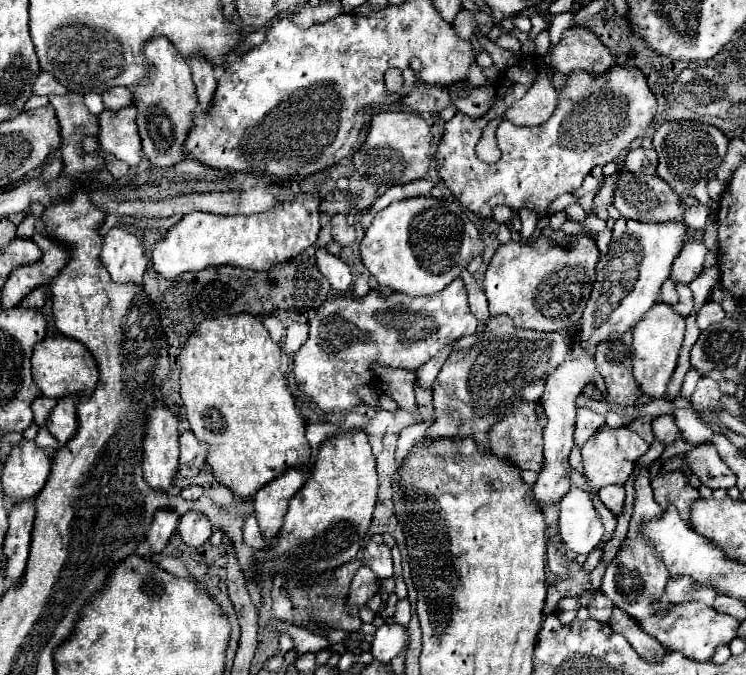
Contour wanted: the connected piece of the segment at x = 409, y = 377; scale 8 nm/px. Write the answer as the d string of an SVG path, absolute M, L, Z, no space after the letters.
M375 364L375 372L379 372L381 388L387 392L401 408L415 408L413 396L413 372L411 370L395 370Z

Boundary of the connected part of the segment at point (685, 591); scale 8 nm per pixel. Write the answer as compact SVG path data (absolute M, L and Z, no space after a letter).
M669 580L665 586L665 592L661 594L661 598L657 598L657 608L655 612L661 612L663 606L669 604L681 604L681 602L703 602L713 606L717 592L713 592L713 588L697 588L697 584L693 584L693 580Z

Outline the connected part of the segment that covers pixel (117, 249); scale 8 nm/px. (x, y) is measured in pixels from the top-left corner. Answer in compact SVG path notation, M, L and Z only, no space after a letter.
M111 228L103 238L99 258L111 274L113 282L143 286L143 274L149 264L149 254L145 252L137 236L121 228Z

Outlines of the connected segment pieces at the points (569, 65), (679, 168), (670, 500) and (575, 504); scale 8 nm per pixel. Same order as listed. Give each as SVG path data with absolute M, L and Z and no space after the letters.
M571 26L563 32L559 44L551 48L551 66L563 74L585 68L599 76L613 66L613 56L589 28Z
M663 122L655 136L653 136L653 148L659 154L659 166L657 176L663 178L673 192L677 192L681 198L697 198L701 204L709 206L711 198L707 194L707 182L715 178L717 168L723 162L723 156L727 152L729 138L715 126L703 124L703 122Z
M675 470L675 472L661 472L655 478L651 478L653 486L653 496L655 502L661 508L667 508L669 504L677 506L681 518L689 522L689 506L699 498L699 490L689 484L689 478L685 472Z
M571 488L559 502L559 534L567 550L589 554L603 538L603 524L587 492Z

